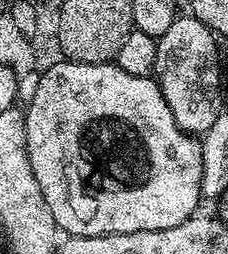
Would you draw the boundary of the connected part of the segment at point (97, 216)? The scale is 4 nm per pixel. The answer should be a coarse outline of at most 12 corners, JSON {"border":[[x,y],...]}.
{"border":[[63,59],[25,105],[71,236],[199,211],[204,158],[153,76]]}

